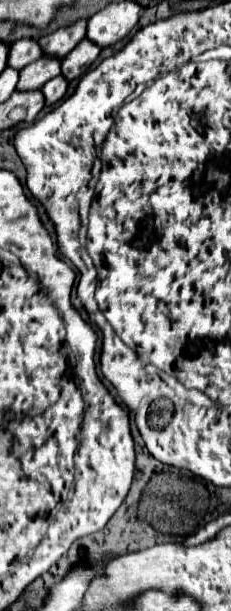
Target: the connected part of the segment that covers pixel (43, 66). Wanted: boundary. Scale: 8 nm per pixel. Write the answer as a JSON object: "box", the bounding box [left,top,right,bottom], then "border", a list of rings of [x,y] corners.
{"box":[17,56,61,92],"border":[[[43,56],[19,72],[17,90],[21,90],[21,92],[41,90],[45,82],[49,82],[53,76],[59,76],[59,74],[61,74],[61,60]]]}

